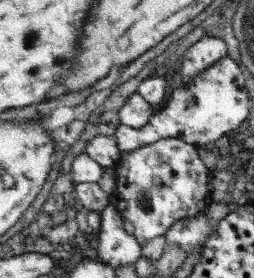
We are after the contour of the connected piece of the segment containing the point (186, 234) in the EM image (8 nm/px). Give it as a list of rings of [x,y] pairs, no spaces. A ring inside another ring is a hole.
[[[198,213],[194,217],[188,217],[178,222],[167,232],[166,242],[180,245],[187,254],[190,254],[196,243],[200,243],[200,254],[202,255],[205,244],[211,239],[211,234],[215,233],[216,226],[208,225],[203,213]]]

